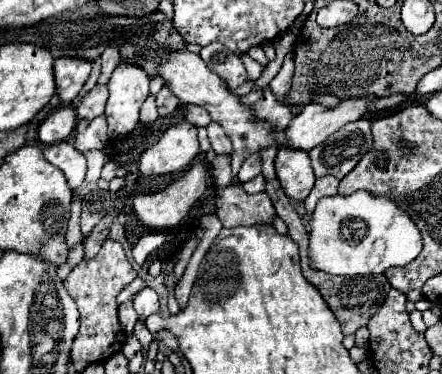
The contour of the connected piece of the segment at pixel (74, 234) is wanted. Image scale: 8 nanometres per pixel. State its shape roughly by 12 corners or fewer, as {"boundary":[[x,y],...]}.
{"boundary":[[74,195],[70,205],[72,217],[66,231],[68,247],[84,239],[80,233],[80,203]]}

